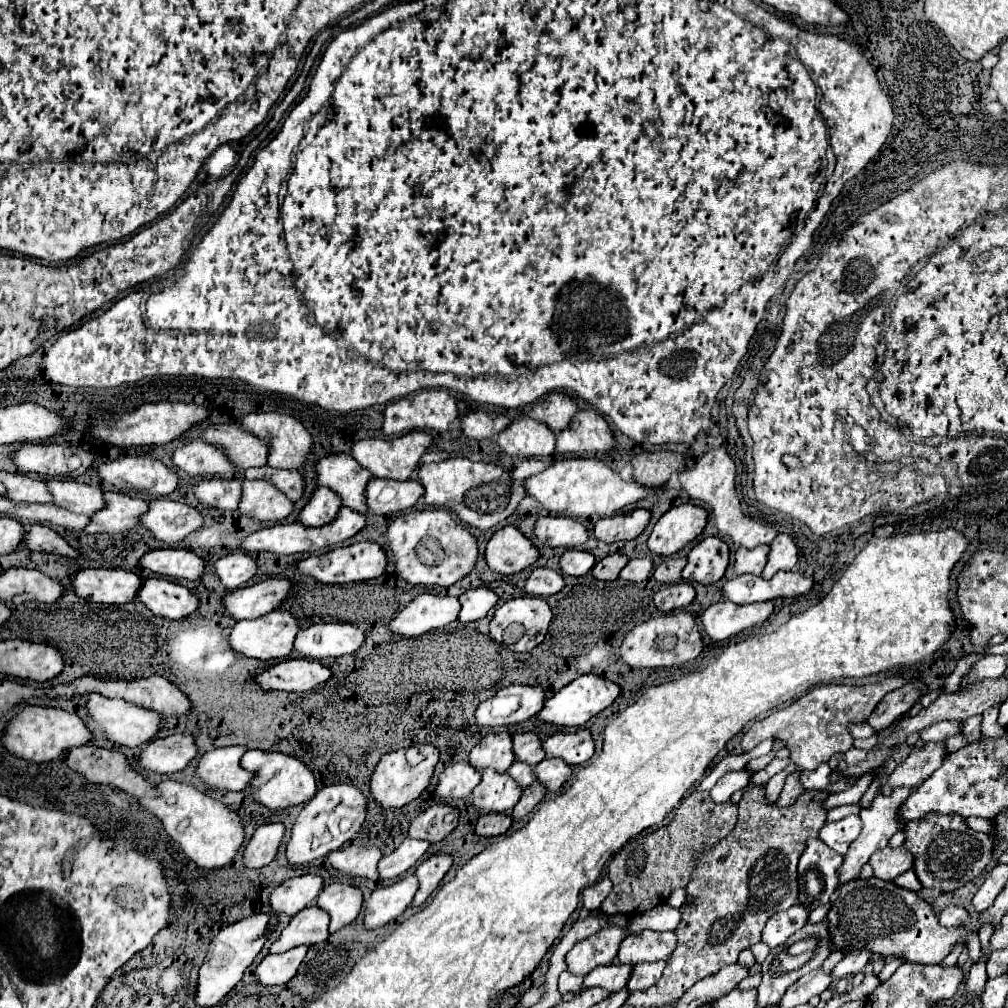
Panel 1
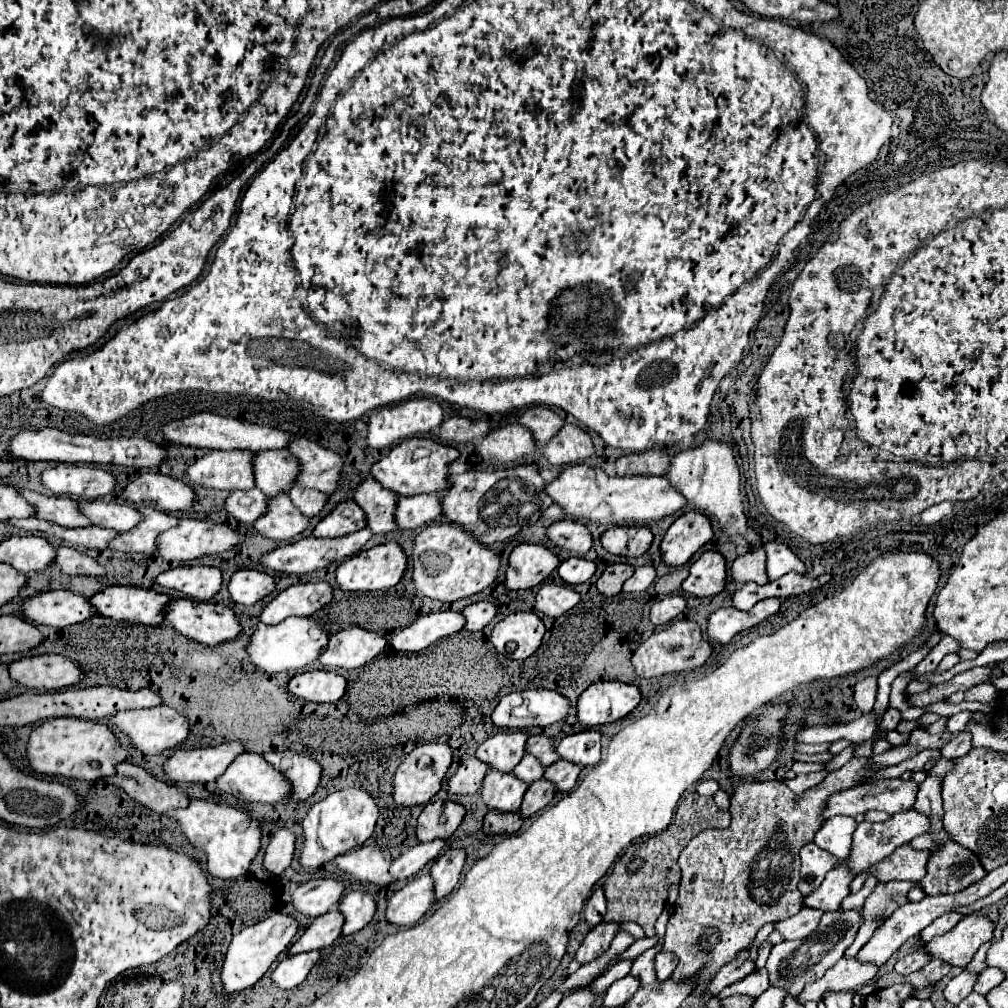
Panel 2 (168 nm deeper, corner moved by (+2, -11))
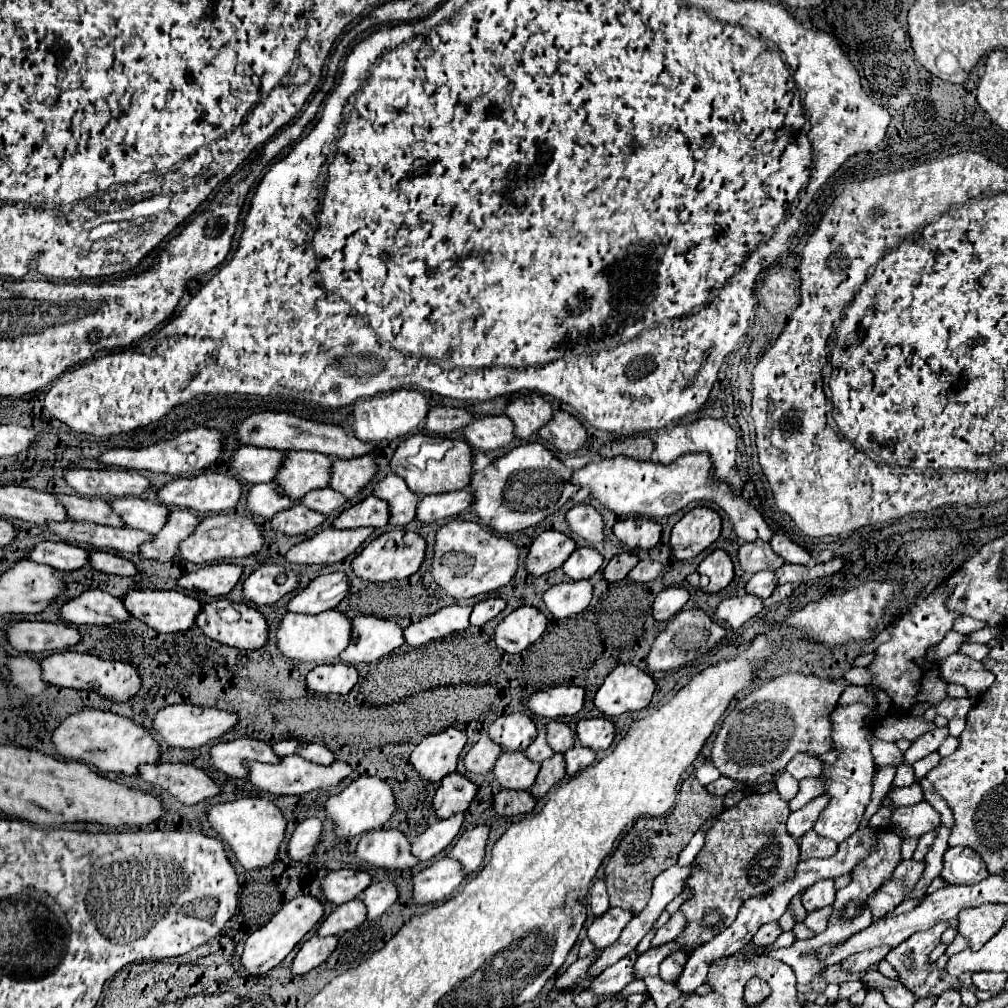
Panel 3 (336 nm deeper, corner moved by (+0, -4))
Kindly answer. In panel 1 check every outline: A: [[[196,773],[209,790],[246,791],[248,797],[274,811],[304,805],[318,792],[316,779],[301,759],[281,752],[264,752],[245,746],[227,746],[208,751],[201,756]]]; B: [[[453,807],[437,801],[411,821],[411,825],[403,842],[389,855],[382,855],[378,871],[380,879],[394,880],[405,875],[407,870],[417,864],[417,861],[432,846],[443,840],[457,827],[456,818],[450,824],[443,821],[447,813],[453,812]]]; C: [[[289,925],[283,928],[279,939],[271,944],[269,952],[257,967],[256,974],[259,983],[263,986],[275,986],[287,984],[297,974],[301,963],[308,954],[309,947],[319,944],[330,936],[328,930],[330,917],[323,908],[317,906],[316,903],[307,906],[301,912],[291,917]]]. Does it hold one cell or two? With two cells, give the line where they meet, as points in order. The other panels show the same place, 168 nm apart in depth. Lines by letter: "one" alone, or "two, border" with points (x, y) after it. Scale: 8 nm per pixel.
A: two, border (248, 749), (241, 757), (240, 762), (255, 774), (246, 791)
B: two, border (405, 835), (425, 839), (431, 845)
C: two, border (308, 947), (302, 944), (286, 951), (270, 953)

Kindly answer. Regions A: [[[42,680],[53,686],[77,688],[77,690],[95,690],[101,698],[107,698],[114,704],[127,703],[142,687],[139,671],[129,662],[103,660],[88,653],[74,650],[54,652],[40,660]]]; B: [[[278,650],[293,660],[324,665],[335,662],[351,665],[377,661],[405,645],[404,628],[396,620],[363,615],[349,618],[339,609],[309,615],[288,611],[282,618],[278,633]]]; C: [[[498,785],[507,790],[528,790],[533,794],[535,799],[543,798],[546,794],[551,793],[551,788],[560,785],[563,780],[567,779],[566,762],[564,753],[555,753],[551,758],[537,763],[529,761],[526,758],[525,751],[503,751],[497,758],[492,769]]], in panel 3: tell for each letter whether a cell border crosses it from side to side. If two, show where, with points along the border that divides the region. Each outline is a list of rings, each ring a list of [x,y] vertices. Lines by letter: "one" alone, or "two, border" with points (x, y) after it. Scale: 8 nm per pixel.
A: one
B: two, border (352, 618), (351, 638), (338, 655), (338, 660)
C: two, border (540, 763), (536, 777), (530, 790)

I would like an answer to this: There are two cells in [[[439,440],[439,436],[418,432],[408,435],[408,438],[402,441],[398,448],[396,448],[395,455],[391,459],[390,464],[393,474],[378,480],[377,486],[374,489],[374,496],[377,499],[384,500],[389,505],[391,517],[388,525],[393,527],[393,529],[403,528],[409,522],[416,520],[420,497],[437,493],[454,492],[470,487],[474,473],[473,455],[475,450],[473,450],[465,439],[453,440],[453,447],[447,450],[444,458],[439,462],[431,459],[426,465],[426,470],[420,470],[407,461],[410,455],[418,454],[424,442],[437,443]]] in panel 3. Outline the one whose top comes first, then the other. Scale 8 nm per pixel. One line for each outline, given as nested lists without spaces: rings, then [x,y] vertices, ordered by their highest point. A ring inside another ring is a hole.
[[[414,432],[408,435],[408,438],[399,444],[394,453],[395,455],[391,459],[390,464],[393,474],[403,478],[405,483],[407,483],[407,487],[415,494],[420,495],[420,497],[437,493],[444,494],[446,492],[454,492],[470,487],[471,485],[474,473],[473,455],[475,450],[473,450],[465,439],[453,440],[453,447],[450,450],[447,450],[444,458],[439,462],[431,459],[426,465],[426,470],[420,470],[407,461],[410,455],[418,454],[420,451],[419,449],[424,442],[437,443],[439,440],[439,436]]]
[[[391,474],[378,480],[376,485],[374,496],[387,502],[391,510],[389,526],[403,528],[416,520],[420,495],[411,491],[403,478]]]

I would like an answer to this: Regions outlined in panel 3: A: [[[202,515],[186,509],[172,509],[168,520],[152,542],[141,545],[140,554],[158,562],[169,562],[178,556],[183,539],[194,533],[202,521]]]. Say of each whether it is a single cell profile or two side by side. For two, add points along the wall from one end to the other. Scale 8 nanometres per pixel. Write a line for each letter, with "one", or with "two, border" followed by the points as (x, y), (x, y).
A: one

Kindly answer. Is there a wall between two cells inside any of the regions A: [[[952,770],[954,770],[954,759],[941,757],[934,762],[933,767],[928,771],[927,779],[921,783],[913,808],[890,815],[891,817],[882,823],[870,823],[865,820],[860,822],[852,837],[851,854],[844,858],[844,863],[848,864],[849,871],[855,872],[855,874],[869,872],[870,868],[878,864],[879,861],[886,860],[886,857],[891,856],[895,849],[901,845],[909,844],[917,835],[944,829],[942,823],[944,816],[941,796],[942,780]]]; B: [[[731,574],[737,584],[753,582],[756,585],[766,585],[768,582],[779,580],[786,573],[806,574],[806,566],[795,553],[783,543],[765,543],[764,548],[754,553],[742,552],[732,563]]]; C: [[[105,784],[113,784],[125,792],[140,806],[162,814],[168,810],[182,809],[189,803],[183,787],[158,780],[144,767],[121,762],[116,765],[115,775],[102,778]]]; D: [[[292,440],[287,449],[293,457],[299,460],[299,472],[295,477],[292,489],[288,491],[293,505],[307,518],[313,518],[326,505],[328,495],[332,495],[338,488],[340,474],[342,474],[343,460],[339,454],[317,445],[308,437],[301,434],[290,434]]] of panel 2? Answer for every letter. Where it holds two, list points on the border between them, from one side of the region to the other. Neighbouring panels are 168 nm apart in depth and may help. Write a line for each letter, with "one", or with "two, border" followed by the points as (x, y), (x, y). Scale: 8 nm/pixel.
A: two, border (913, 808), (922, 812), (930, 820), (929, 831)
B: two, border (764, 548), (765, 571), (768, 581)
C: one
D: two, border (293, 485), (316, 488), (327, 496)

